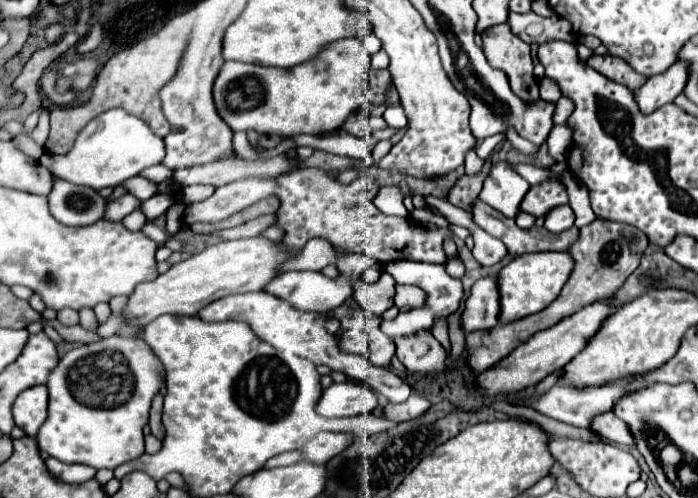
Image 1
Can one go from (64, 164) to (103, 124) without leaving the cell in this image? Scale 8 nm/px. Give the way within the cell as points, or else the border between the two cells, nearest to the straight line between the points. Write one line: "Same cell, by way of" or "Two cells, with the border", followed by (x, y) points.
Same cell, by way of (85, 150)

